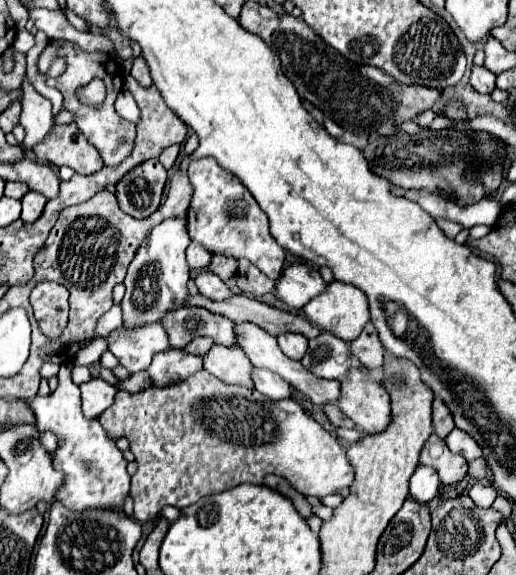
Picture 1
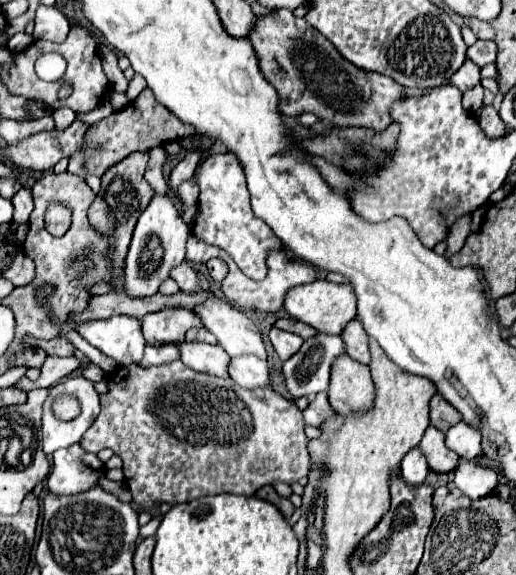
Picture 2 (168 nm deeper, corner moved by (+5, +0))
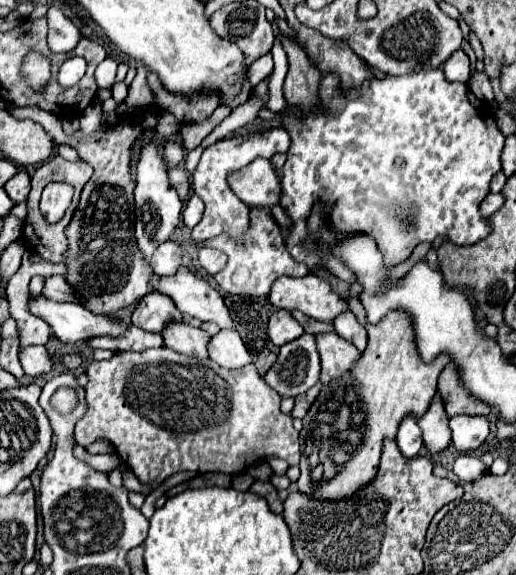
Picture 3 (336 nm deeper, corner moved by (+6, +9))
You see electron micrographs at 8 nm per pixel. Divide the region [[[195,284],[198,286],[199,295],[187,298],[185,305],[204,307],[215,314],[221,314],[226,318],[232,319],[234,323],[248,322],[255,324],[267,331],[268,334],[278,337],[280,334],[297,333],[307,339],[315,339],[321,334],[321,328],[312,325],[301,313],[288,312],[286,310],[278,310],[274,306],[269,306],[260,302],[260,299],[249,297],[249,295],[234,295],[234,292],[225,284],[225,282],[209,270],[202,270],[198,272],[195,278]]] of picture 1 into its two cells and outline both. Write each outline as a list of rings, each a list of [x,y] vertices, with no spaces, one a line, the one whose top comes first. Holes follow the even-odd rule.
[[[209,270],[198,272],[195,284],[198,286],[199,295],[212,299],[214,302],[222,302],[234,295],[234,292],[230,290],[225,282]]]
[[[189,295],[185,305],[204,307],[204,309],[210,310],[210,312],[221,314],[221,316],[232,319],[234,323],[248,322],[255,324],[275,337],[280,336],[280,334],[297,333],[307,339],[315,339],[321,334],[321,328],[312,325],[302,312],[295,314],[294,312],[288,312],[286,310],[278,310],[278,308],[264,304],[264,302],[260,302],[260,299],[249,297],[249,295],[232,295],[222,302],[214,302],[212,299],[205,298],[205,296],[201,295]]]

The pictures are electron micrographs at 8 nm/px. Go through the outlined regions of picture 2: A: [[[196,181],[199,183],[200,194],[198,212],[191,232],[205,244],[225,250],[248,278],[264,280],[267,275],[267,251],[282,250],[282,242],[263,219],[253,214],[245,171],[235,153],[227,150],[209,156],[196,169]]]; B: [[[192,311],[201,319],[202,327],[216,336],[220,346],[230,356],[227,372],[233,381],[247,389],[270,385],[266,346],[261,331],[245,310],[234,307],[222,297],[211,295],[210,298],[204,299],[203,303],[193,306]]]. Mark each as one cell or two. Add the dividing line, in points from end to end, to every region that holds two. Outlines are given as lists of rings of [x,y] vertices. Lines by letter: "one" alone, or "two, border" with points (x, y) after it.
A: one
B: two, border (230, 357), (238, 356), (242, 353), (252, 353), (265, 360)

